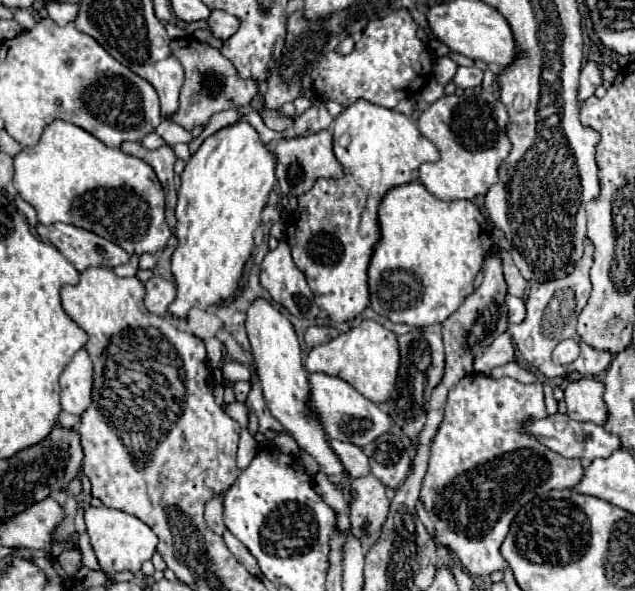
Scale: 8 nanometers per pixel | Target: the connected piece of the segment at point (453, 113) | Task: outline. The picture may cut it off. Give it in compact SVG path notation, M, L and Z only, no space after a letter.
M494 92L442 96L418 118L420 132L438 148L440 160L420 166L420 182L440 200L474 200L498 182L498 166L510 154L512 142L506 134L510 116Z

